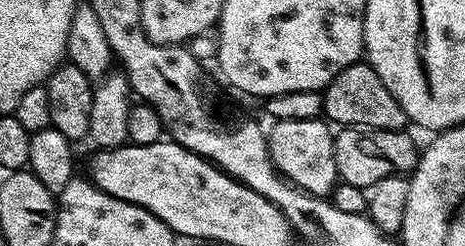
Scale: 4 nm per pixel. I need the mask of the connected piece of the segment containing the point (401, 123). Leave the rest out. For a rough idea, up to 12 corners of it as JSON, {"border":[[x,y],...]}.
{"border":[[368,61],[326,85],[323,115],[341,127],[405,131],[403,105]]}

